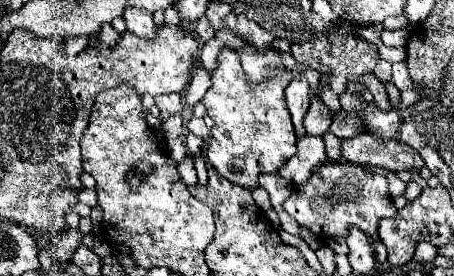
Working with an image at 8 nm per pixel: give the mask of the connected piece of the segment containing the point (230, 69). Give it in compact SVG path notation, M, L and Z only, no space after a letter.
M223 49L217 61L217 69L211 75L213 85L203 97L207 115L215 121L209 137L207 159L225 179L255 191L261 175L279 173L279 169L295 155L297 137L289 111L285 109L283 93L293 75L291 71L283 71L281 75L261 83L261 87L249 87L233 49Z

